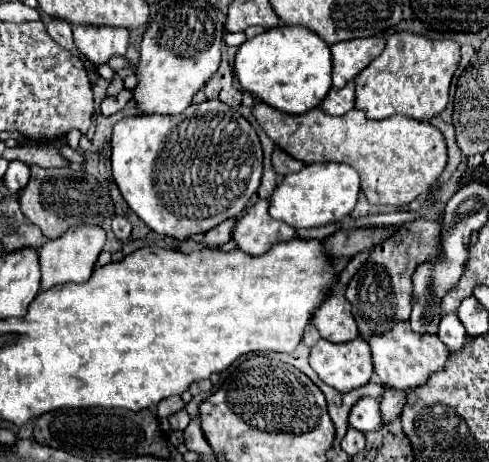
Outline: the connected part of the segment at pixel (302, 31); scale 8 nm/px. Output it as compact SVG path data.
M276 26L264 34L248 38L236 52L234 76L238 78L244 92L254 94L264 104L284 112L284 114L304 114L312 108L318 108L332 88L332 54L330 46L318 38L312 30L304 26Z

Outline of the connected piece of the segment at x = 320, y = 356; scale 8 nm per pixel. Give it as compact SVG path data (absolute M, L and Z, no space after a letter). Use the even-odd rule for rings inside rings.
M320 338L310 350L310 366L320 376L322 382L326 382L328 386L332 386L340 392L350 392L354 388L364 386L374 372L370 346L362 338L356 338L352 342L344 342L344 344L332 344L332 342Z

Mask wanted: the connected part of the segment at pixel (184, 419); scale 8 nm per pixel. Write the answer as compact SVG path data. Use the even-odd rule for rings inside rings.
M180 410L180 412L172 414L168 420L170 420L172 430L184 430L188 426L188 422L190 422L190 416L188 416L186 410Z

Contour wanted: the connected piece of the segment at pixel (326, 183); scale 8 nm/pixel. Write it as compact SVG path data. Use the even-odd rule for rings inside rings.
M336 162L308 164L296 174L288 174L280 186L270 196L270 216L286 222L288 226L300 228L318 228L324 224L340 222L346 218L358 200L360 176L354 168Z

